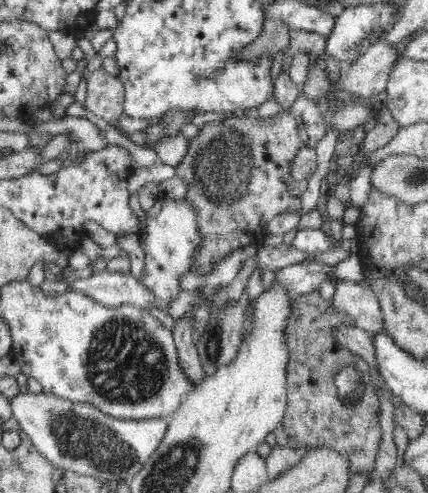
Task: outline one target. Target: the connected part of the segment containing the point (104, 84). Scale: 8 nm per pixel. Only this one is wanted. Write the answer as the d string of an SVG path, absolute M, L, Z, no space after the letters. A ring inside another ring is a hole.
M97 68L86 80L87 91L84 105L111 124L117 123L124 113L125 89L118 77L113 77Z

